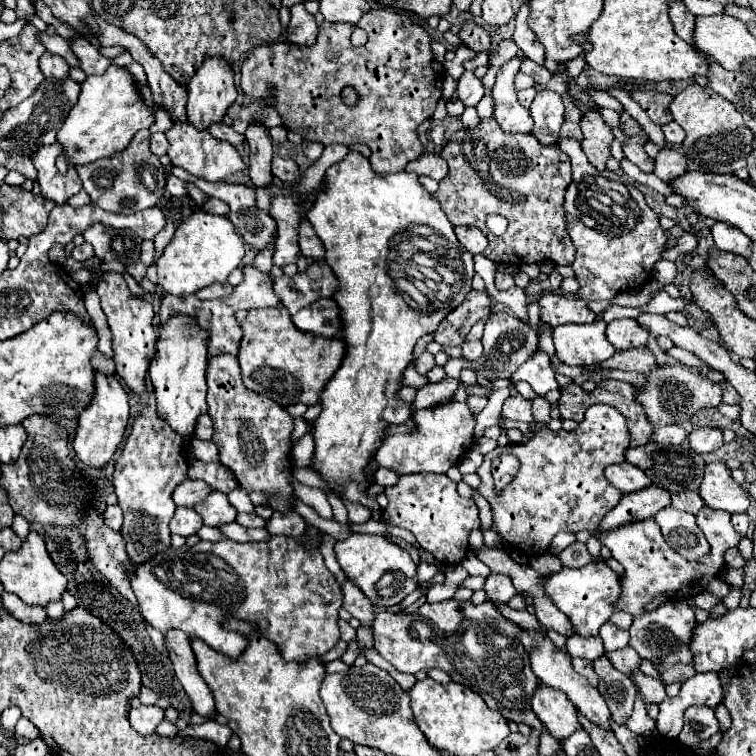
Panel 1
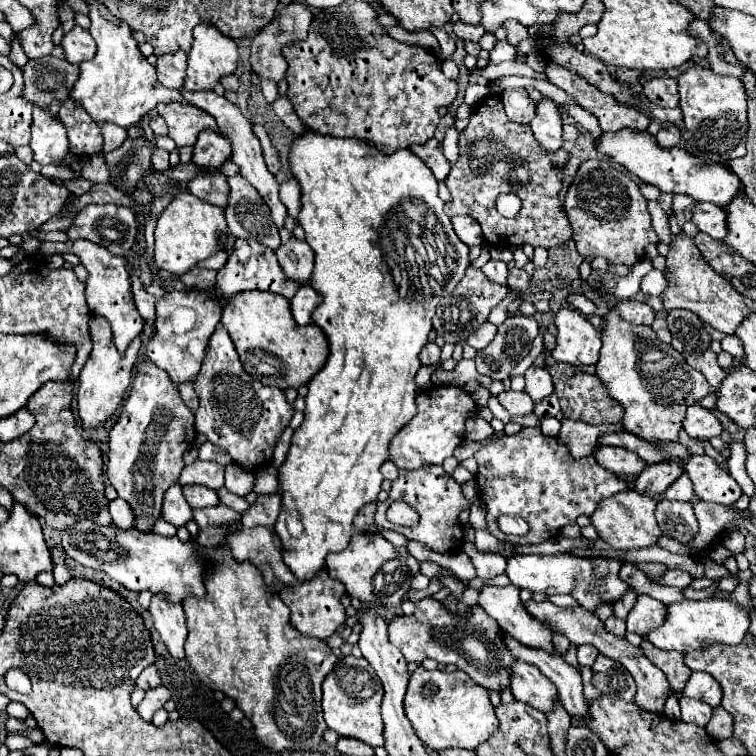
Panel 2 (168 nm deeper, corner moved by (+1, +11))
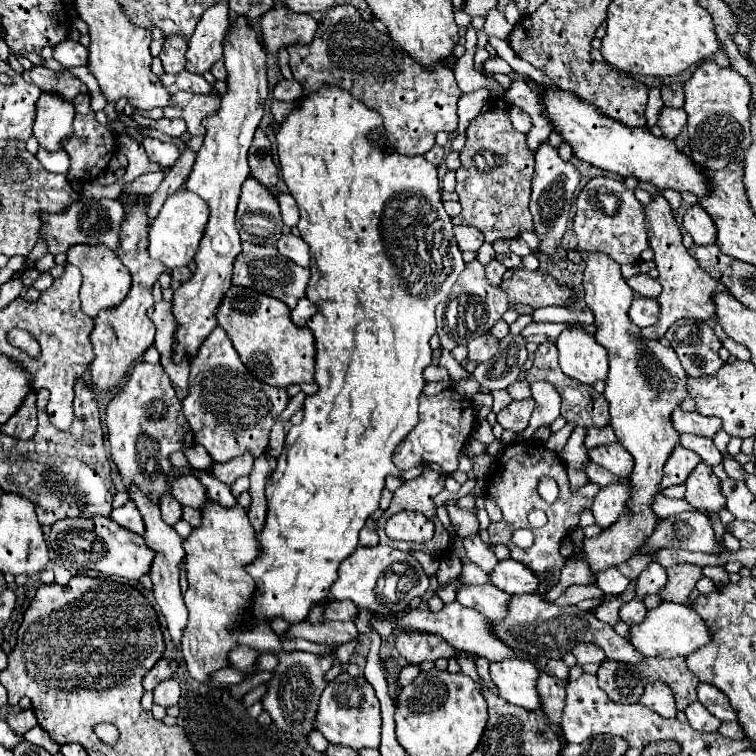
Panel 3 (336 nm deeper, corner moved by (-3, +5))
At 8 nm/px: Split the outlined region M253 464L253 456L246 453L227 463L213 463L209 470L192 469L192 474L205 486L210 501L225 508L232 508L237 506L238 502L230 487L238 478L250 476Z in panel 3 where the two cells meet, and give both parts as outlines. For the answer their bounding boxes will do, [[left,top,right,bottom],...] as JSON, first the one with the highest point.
[[209,453,254,486],[192,469,238,508]]

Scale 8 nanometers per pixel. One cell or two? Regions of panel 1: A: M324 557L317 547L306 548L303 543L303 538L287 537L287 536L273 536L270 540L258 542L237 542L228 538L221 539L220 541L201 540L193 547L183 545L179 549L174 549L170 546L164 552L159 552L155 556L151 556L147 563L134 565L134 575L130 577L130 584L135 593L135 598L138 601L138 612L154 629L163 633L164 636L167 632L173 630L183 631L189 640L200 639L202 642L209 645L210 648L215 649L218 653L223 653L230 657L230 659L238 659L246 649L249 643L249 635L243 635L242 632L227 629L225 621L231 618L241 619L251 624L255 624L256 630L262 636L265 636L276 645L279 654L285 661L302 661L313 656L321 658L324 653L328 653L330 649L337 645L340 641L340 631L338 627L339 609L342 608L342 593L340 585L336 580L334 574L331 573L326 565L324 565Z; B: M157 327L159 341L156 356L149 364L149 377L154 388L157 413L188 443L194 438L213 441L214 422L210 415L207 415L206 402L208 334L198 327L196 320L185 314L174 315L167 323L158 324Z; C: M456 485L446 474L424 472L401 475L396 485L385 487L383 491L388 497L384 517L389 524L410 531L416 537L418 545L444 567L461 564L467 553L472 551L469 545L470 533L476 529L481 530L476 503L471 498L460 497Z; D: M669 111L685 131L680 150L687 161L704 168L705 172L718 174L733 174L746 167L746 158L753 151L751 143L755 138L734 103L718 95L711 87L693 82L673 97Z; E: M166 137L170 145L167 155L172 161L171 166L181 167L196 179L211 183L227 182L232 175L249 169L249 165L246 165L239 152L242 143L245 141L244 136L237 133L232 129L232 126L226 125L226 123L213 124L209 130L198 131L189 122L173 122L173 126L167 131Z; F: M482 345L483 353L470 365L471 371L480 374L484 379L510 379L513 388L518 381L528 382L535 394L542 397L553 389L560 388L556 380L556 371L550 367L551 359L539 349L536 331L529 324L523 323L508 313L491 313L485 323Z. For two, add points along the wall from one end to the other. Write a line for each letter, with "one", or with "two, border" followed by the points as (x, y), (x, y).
A: one
B: two, border (206, 414), (202, 413), (197, 418), (194, 427), (195, 437)
C: one
D: one
E: two, border (208, 132), (217, 138), (227, 140), (239, 148)
F: two, border (538, 349), (522, 363), (509, 378)

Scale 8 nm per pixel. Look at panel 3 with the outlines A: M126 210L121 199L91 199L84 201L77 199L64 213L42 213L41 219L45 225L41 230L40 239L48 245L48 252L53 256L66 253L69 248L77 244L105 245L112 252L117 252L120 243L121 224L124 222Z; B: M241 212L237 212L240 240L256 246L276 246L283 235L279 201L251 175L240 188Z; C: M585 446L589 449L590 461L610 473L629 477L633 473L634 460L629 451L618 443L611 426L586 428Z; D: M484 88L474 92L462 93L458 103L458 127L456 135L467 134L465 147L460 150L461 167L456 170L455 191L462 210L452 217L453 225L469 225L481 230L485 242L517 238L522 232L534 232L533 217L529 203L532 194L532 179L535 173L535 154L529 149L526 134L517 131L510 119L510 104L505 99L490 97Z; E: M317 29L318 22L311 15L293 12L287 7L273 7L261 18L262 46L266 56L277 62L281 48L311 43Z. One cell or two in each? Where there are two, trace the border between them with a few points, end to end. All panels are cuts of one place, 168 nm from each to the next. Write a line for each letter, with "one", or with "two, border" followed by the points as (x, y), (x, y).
A: one
B: one
C: two, border (617, 443), (596, 445), (589, 449)
D: two, border (489, 96), (478, 114), (465, 131)
E: one

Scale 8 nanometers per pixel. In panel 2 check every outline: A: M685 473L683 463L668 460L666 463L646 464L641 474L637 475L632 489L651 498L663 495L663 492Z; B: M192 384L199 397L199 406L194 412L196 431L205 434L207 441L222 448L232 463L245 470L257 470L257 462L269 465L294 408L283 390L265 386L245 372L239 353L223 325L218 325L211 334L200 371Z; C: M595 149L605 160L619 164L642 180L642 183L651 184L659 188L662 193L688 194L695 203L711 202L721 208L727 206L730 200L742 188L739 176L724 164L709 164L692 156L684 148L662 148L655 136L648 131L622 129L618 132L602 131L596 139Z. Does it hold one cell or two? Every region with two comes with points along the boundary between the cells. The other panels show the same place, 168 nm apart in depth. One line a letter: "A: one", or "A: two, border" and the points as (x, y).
A: one
B: one
C: one

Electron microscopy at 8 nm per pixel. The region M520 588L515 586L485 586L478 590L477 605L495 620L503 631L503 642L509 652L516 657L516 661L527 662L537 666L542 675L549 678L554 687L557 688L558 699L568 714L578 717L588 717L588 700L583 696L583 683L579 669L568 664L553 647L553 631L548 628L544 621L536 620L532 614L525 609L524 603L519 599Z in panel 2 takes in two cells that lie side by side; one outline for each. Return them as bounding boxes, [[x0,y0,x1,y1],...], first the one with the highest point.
[[477,583,559,655],[503,631,588,717]]

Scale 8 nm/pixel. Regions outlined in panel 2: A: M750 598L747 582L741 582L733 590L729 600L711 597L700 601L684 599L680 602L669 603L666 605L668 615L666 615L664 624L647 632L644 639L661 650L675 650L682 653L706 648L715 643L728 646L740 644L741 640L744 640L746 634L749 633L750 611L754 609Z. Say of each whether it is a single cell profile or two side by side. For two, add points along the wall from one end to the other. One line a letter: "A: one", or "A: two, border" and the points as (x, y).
A: one

